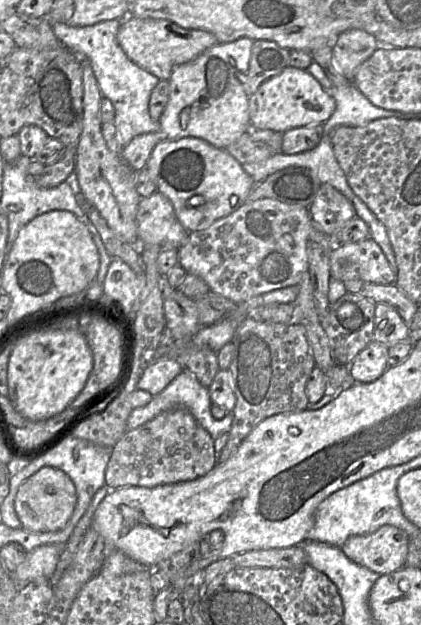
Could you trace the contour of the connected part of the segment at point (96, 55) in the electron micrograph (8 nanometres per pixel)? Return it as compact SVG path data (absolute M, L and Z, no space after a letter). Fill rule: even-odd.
M123 19L105 20L90 26L69 26L64 23L55 23L52 28L55 37L64 47L90 63L101 93L114 106L113 124L117 129L119 142L125 146L137 135L159 130L159 121L153 121L149 115L149 100L153 88L160 79L131 61L118 44L117 33L122 21Z

